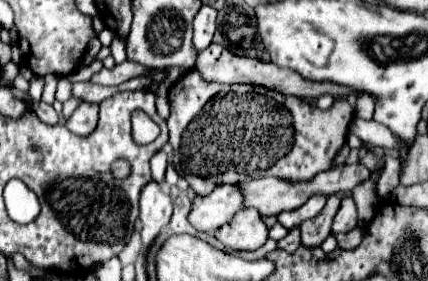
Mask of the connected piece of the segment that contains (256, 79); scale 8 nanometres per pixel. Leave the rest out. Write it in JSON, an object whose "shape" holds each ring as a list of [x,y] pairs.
{"shape":[[[211,43],[207,49],[199,51],[197,55],[197,61],[195,61],[195,69],[201,73],[201,77],[209,83],[225,83],[225,85],[233,85],[233,83],[253,83],[253,85],[263,85],[267,89],[275,89],[283,95],[295,95],[295,97],[301,97],[301,99],[315,99],[319,97],[321,93],[331,93],[333,97],[345,97],[351,89],[349,87],[341,87],[341,85],[335,85],[335,83],[313,83],[313,81],[307,81],[303,79],[299,73],[291,71],[291,69],[283,69],[283,67],[277,67],[275,63],[263,63],[259,59],[249,59],[249,57],[239,57],[239,55],[233,55],[227,47],[223,45],[215,45]]]}

